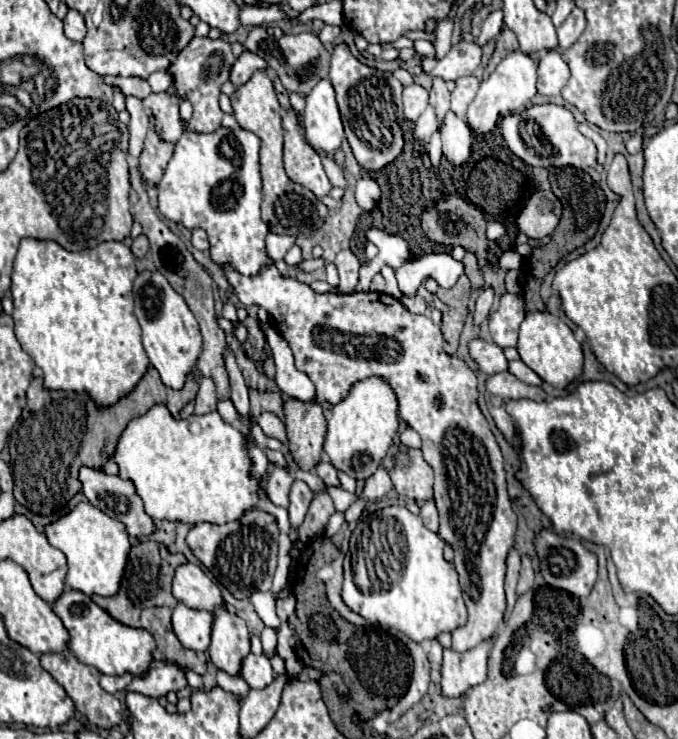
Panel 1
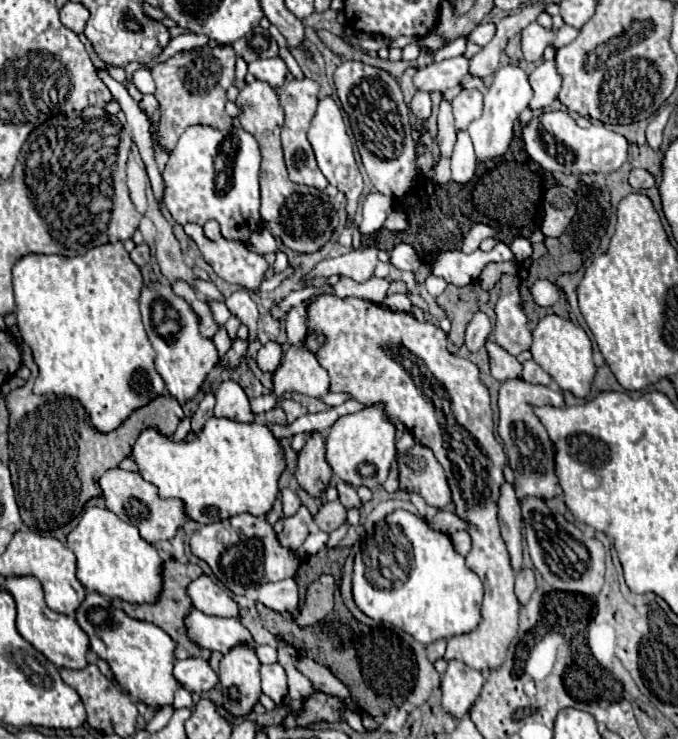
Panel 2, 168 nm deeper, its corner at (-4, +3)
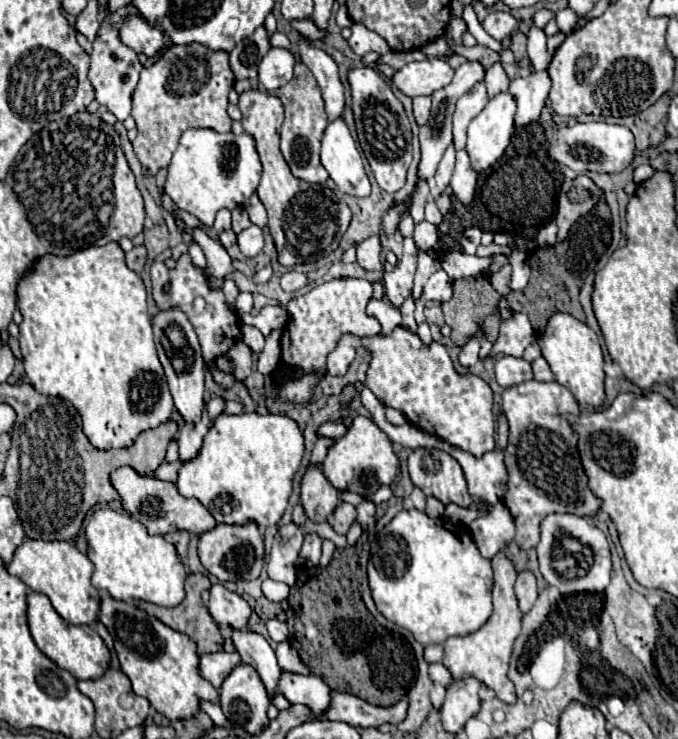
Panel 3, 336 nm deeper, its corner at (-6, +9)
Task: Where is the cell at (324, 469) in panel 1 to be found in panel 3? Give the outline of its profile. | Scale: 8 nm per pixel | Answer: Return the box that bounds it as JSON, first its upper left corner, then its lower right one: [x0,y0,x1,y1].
[356,499,376,527]

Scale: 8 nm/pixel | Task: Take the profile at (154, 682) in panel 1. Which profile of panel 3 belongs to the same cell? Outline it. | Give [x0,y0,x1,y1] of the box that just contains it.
[200,651,242,689]

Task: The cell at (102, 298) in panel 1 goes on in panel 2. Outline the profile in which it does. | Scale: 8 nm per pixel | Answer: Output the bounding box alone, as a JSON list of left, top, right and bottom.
[12,241,164,433]

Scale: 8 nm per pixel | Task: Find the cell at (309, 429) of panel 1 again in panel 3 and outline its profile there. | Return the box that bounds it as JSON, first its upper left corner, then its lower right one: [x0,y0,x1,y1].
[302,467,338,523]

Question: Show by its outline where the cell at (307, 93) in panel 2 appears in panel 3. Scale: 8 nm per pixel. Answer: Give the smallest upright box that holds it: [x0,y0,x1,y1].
[276,63,328,183]

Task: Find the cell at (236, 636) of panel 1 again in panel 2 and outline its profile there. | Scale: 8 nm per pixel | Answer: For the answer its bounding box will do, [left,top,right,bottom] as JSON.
[220,643,260,715]

